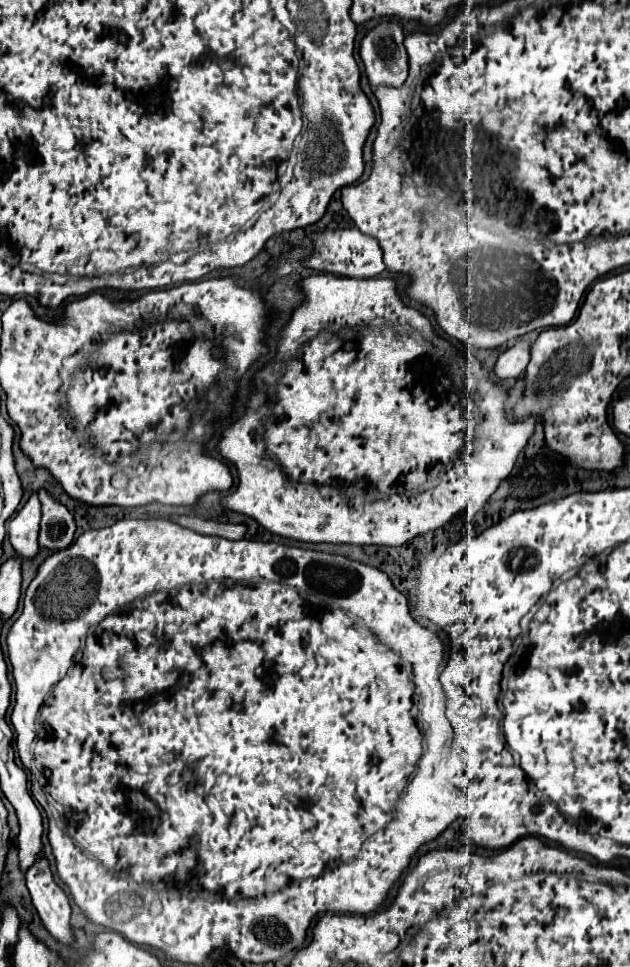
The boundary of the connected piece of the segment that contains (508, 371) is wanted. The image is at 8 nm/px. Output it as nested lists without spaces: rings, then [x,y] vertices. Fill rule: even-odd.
[[[519,339],[513,347],[503,351],[495,363],[495,373],[501,379],[513,379],[525,373],[531,359],[531,343]]]

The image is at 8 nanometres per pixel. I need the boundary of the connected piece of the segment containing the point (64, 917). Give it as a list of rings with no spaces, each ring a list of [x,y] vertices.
[[[41,857],[27,873],[27,889],[31,893],[33,905],[45,925],[45,929],[61,943],[61,945],[73,945],[73,929],[69,923],[71,907],[69,899],[63,893],[63,889],[55,883],[49,863],[45,857]]]

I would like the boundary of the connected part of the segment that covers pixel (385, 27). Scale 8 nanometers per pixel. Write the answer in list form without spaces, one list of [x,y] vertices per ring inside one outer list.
[[[381,21],[361,41],[361,59],[371,87],[401,87],[409,75],[409,57],[397,21]]]

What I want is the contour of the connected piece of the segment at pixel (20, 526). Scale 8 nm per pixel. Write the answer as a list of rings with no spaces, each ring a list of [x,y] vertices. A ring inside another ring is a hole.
[[[33,493],[25,503],[25,507],[19,513],[15,513],[15,517],[9,523],[9,541],[21,557],[33,557],[39,551],[37,543],[39,519],[41,519],[41,505],[37,493]]]

